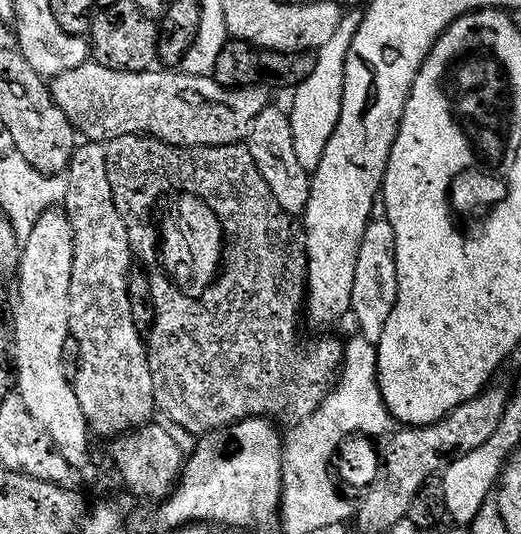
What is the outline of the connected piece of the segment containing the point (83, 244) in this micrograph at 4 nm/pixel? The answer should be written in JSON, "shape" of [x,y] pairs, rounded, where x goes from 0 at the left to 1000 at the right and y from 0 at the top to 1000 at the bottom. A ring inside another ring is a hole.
{"shape":[[[155,268],[129,318],[132,361],[121,384],[142,429],[142,500],[136,515],[134,625],[146,642],[155,678],[140,725],[152,757],[165,773],[177,809],[190,820],[246,815],[253,807],[288,794],[294,773],[303,772],[298,747],[298,717],[286,685],[286,655],[280,633],[261,618],[253,596],[246,534],[250,513],[259,504],[259,483],[248,461],[246,429],[223,391],[215,369],[213,343],[205,328],[205,283],[194,268]]]}

